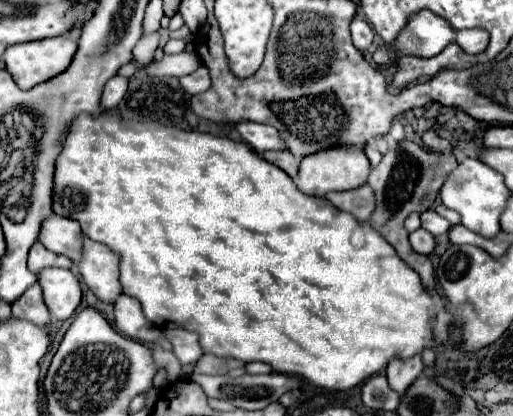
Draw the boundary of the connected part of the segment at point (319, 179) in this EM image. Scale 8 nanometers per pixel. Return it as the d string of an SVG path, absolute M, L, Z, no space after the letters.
M330 148L330 150L320 150L316 154L302 158L296 186L300 188L300 192L304 192L308 196L320 196L322 198L322 196L326 196L326 192L354 190L356 186L360 186L368 180L368 174L370 174L370 164L368 164L368 158L362 150Z

